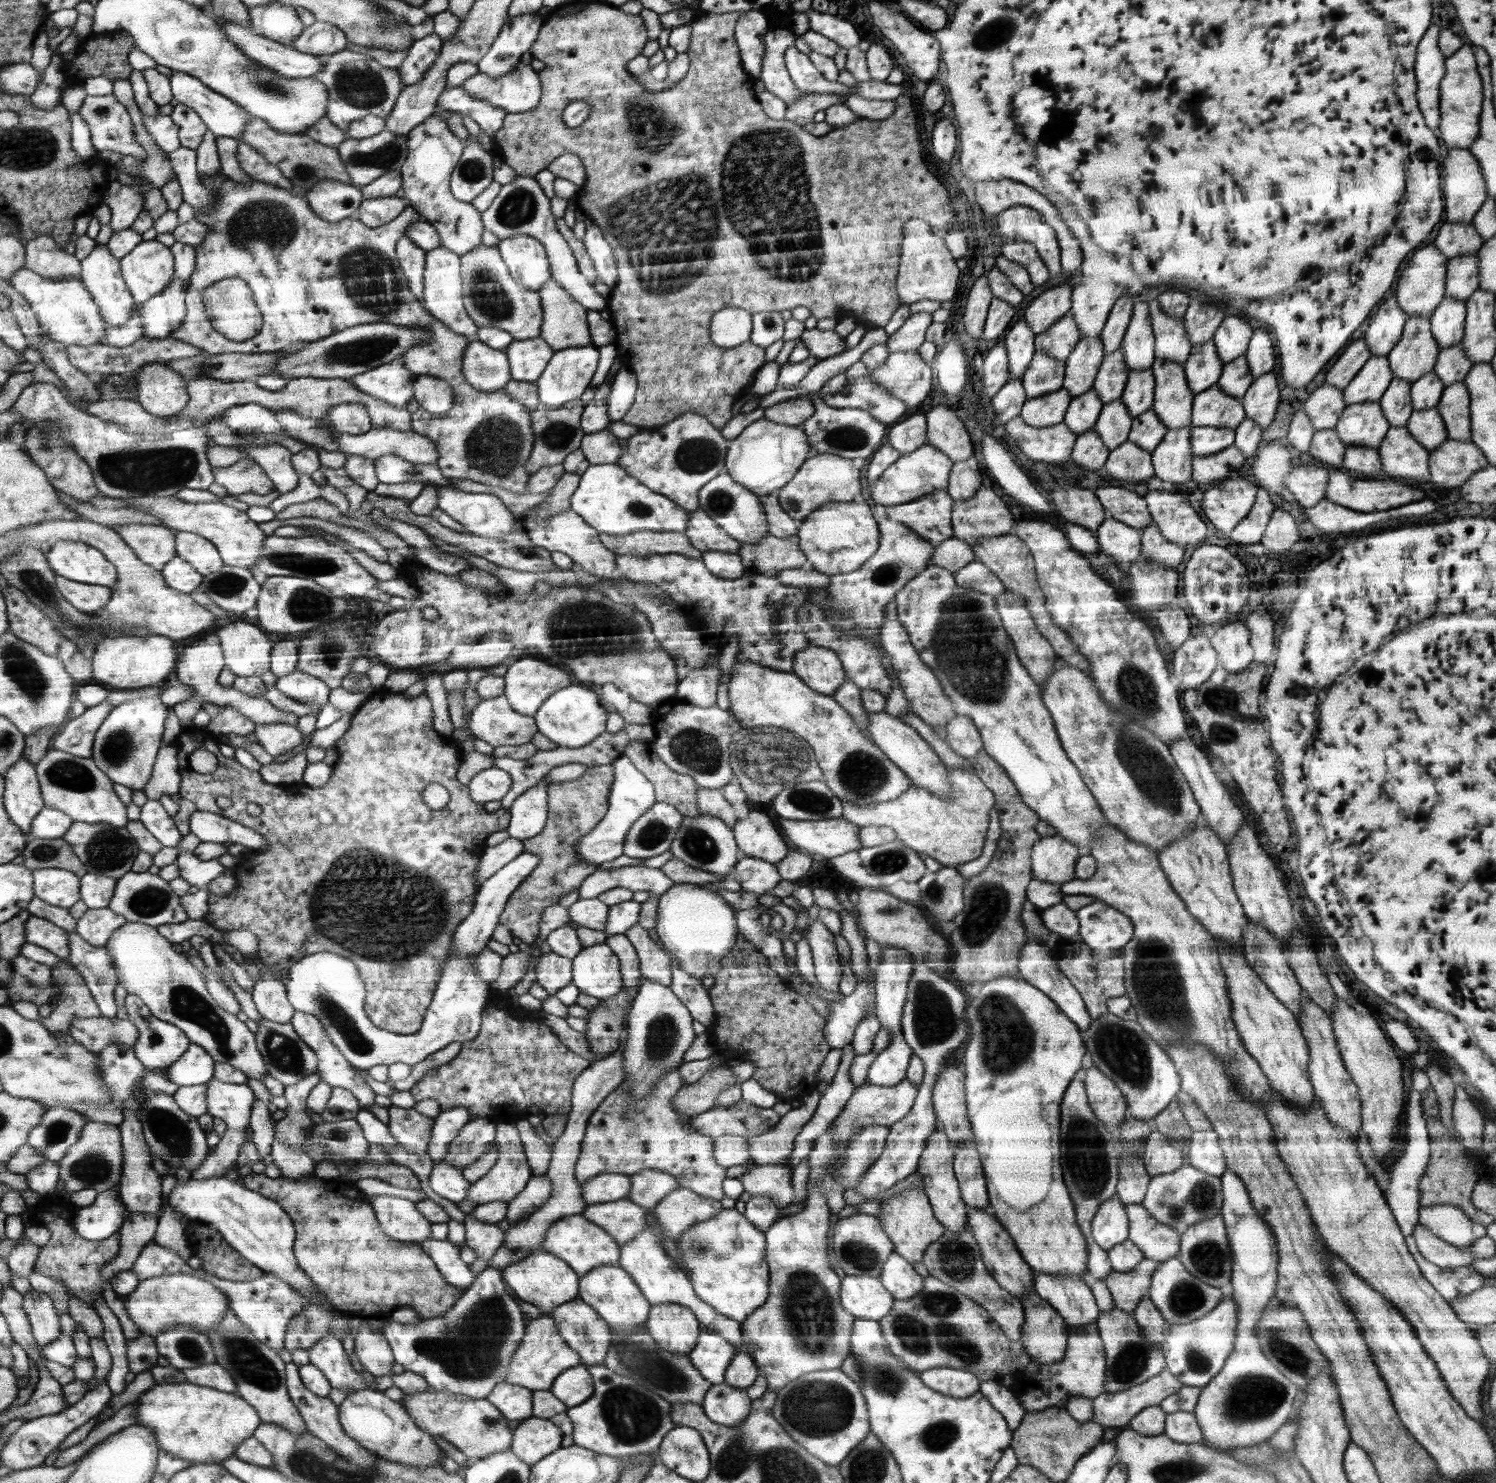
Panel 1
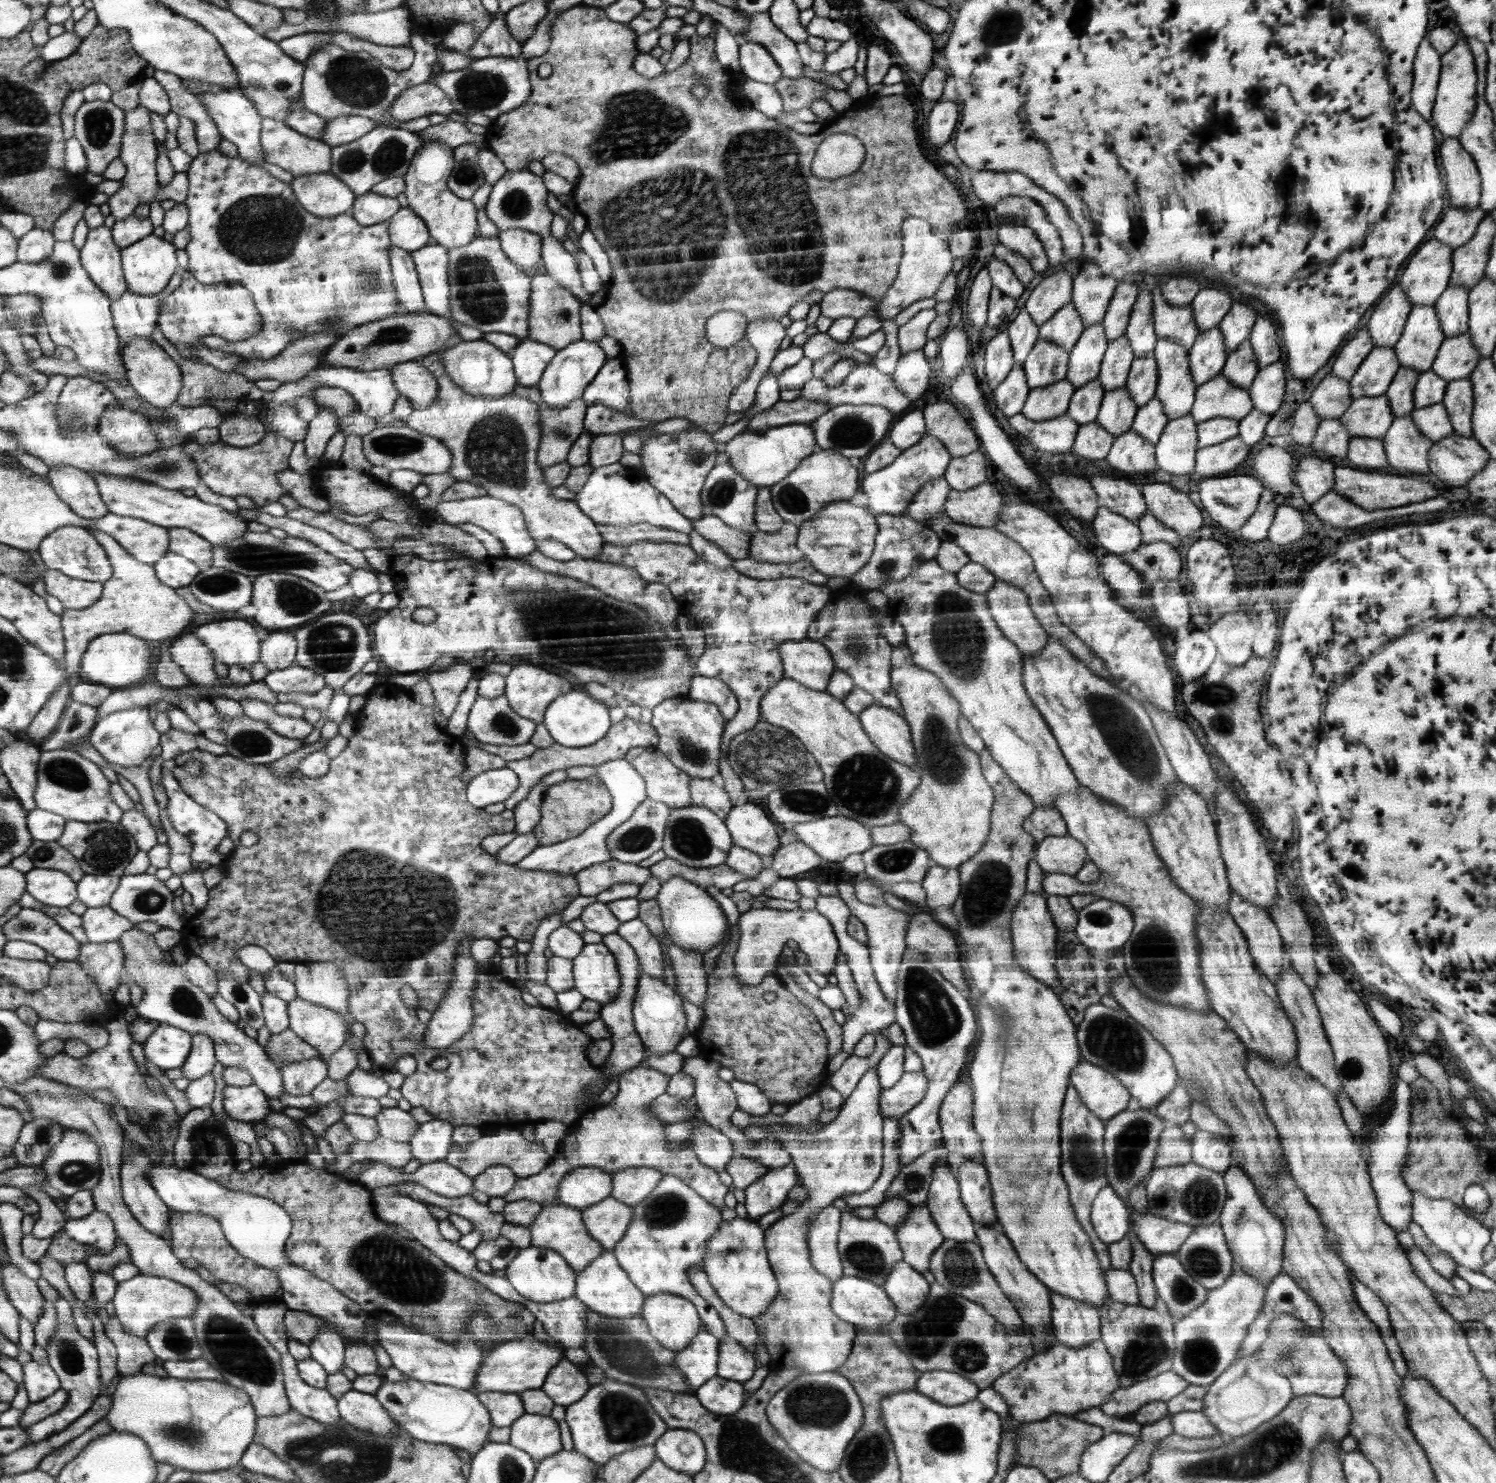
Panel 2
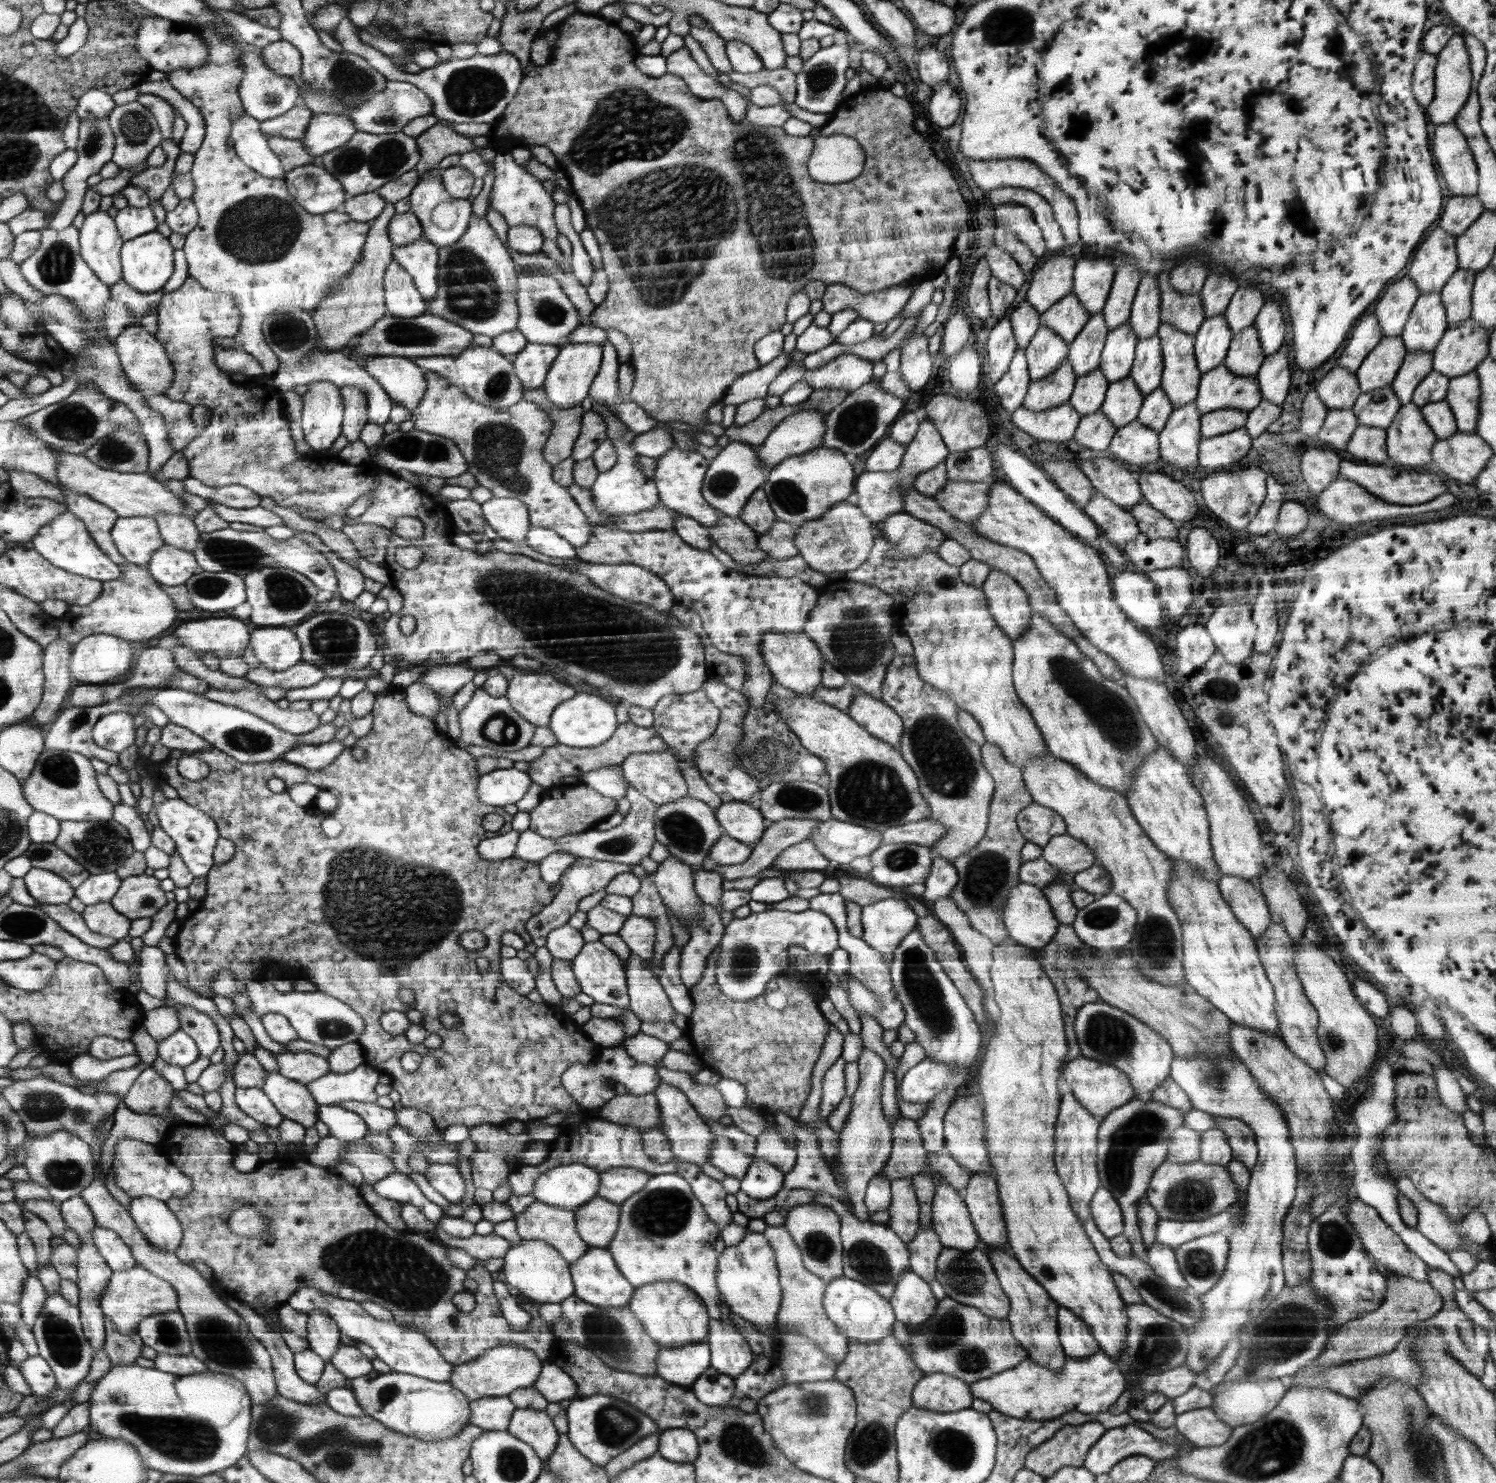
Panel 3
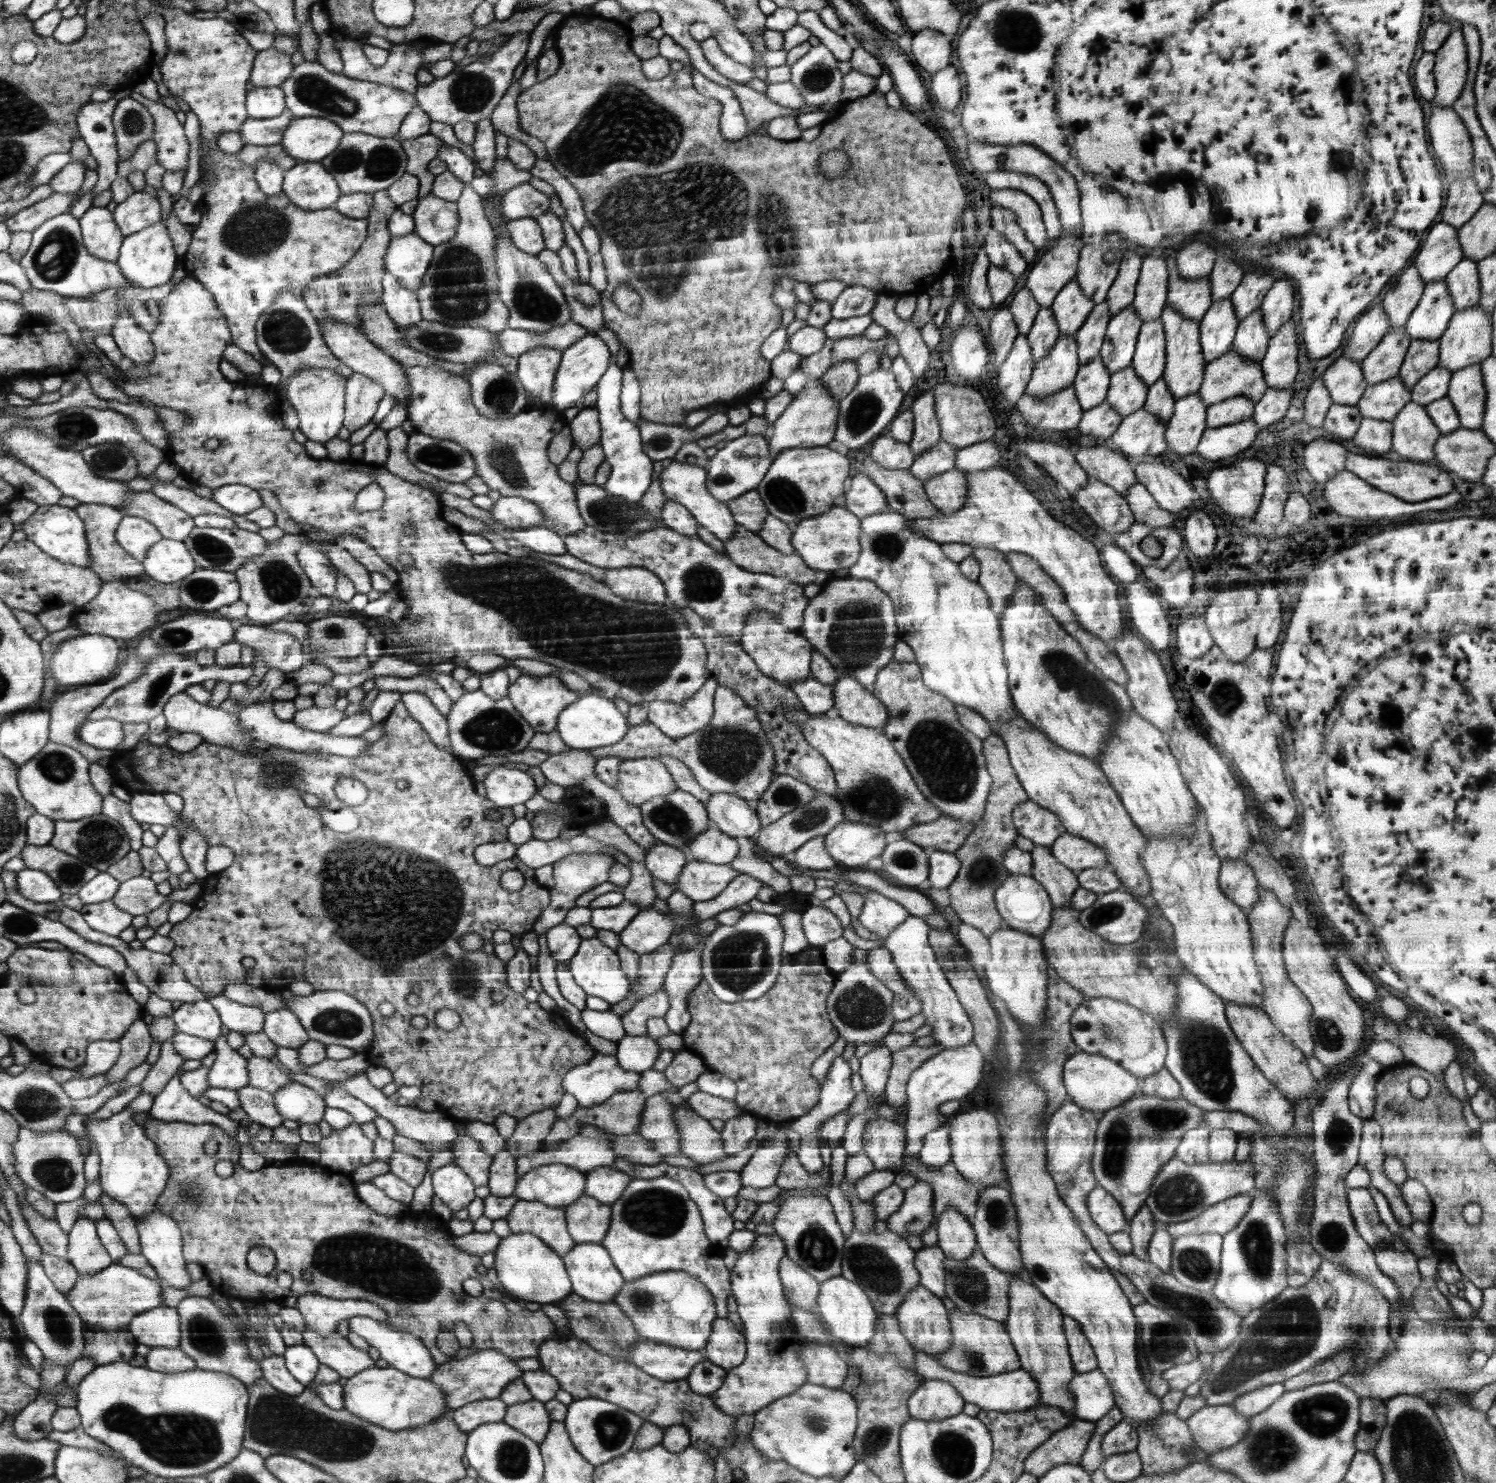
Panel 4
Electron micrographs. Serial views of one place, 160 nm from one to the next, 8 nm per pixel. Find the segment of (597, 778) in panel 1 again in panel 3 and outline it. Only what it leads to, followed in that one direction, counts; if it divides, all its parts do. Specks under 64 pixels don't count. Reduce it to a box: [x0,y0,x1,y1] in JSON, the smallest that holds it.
[152,691,617,1132]

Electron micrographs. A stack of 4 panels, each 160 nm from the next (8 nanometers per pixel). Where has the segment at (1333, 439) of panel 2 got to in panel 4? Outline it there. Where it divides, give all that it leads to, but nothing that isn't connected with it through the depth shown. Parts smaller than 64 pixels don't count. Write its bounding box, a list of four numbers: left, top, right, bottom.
[1324,403,1362,438]

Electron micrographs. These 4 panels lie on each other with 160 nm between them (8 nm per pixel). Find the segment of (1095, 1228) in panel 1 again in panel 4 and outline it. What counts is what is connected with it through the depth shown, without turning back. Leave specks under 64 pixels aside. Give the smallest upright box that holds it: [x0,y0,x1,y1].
[1087,1186,1128,1235]

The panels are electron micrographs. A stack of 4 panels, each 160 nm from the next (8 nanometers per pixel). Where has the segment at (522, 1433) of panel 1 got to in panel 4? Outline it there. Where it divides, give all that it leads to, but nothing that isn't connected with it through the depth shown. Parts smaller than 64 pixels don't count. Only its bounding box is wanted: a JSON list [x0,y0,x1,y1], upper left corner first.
[503,1399,551,1445]

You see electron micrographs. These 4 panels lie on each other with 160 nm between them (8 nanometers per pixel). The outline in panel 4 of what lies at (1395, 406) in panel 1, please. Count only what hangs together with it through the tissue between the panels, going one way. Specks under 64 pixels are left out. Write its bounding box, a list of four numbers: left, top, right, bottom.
[1397,339,1439,390]

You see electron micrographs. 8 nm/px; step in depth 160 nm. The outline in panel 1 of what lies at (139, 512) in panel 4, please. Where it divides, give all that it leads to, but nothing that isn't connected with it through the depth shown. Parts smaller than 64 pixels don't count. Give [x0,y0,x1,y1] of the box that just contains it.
[175,532,224,576]

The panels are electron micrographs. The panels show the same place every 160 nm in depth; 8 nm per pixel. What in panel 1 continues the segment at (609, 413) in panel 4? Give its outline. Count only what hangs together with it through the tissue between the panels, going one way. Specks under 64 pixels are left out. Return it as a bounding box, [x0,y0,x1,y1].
[571,463,690,534]

